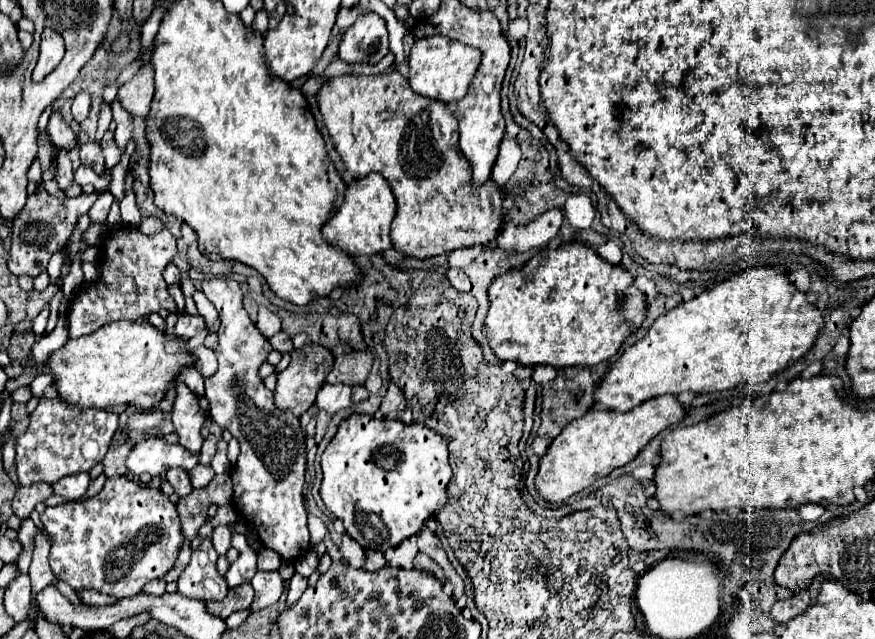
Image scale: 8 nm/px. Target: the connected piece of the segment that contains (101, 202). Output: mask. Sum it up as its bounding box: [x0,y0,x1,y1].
[87,190,115,224]

